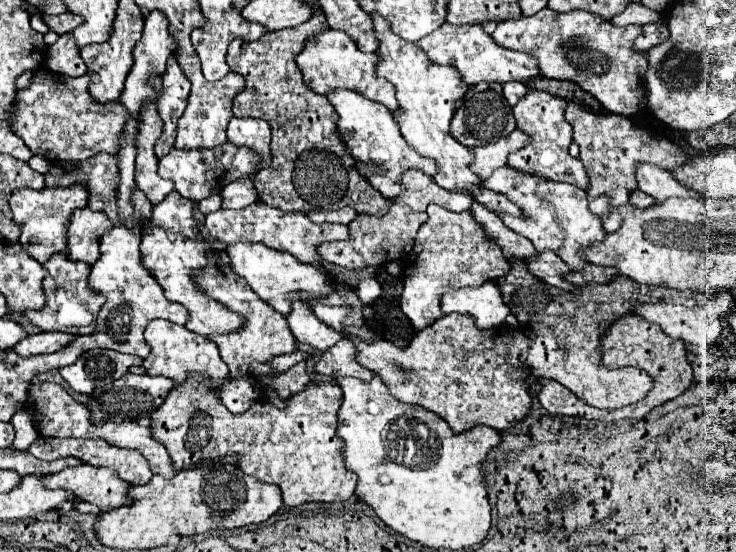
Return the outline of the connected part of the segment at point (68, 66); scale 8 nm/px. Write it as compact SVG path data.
M71 34L59 36L59 40L53 46L49 46L47 68L67 76L81 76L87 72L87 66L83 66L83 58L79 56Z

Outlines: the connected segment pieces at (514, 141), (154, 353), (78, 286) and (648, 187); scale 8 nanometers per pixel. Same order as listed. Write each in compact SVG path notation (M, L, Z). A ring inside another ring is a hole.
M513 130L509 136L499 138L493 144L487 144L483 148L473 148L475 160L471 162L471 172L475 172L481 180L487 180L495 168L501 168L507 164L507 156L519 148L523 148L529 142L529 136L521 130Z
M155 320L151 324L147 324L144 337L146 342L151 346L149 356L143 360L141 366L131 366L131 374L147 374L147 376L165 376L171 380L183 380L189 372L201 372L203 376L211 378L213 386L219 388L225 378L229 376L227 364L221 360L217 346L207 340L205 336L199 336L191 330L187 330L185 326L167 322L167 320Z
M53 254L43 268L49 272L43 278L45 306L41 310L25 310L25 318L39 326L43 332L67 332L67 334L91 334L95 330L95 316L103 306L103 296L97 296L87 286L87 276L91 266L83 262L67 260L65 254Z
M643 162L637 166L637 184L639 190L653 196L657 202L663 202L671 196L679 198L703 198L695 190L687 190L683 184L671 178L671 174L659 166L651 166L649 162Z

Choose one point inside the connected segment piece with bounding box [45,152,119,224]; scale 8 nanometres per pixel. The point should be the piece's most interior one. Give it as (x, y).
(98, 174)

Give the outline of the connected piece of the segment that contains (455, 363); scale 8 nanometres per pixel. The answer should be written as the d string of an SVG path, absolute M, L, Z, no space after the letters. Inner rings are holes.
M299 292L303 298L301 302L309 304L313 308L313 314L325 322L327 326L331 326L333 330L343 332L345 338L349 338L351 342L355 342L357 348L357 362L361 366L365 366L367 370L373 370L381 376L383 384L389 388L389 392L399 398L401 402L409 402L409 404L417 404L423 406L431 412L435 412L437 416L441 416L443 420L449 422L449 426L455 432L465 432L477 424L495 428L495 430L505 430L511 428L515 422L519 422L523 416L527 416L529 408L531 408L531 396L529 396L529 372L527 366L519 362L519 346L515 344L515 336L519 334L517 330L507 330L507 334L503 334L503 330L499 328L491 328L491 330L479 330L475 328L473 320L467 314L447 314L443 318L439 318L435 324L427 326L425 330L421 330L407 348L399 348L393 342L383 342L383 340L363 340L355 334L349 334L345 330L345 318L347 314L351 314L351 306L325 306L321 302L319 294L311 294L311 292ZM499 336L507 336L507 350L503 346L503 350L499 348ZM499 356L505 356L503 364L497 364Z

